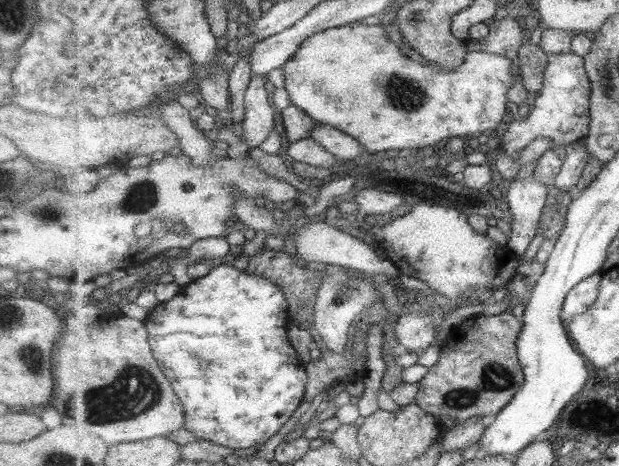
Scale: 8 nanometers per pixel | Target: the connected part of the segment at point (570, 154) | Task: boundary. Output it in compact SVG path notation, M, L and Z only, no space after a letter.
M587 138L565 149L564 167L555 184L561 190L571 192L571 195L579 191L578 185L583 181L583 174L593 158L587 146L583 146L582 143L587 145Z

